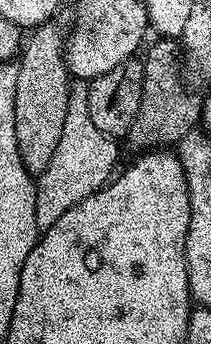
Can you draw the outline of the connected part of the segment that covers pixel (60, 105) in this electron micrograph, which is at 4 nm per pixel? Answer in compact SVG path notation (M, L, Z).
M57 18L47 20L29 32L17 60L16 73L16 145L20 149L20 161L24 161L24 169L35 177L48 169L48 161L56 154L56 144L60 141L60 133L64 129L64 116L68 114L68 97L72 76L66 68L66 36L67 28L58 24Z

